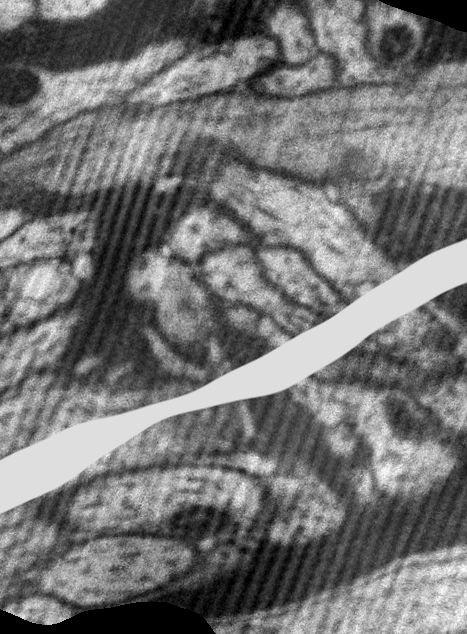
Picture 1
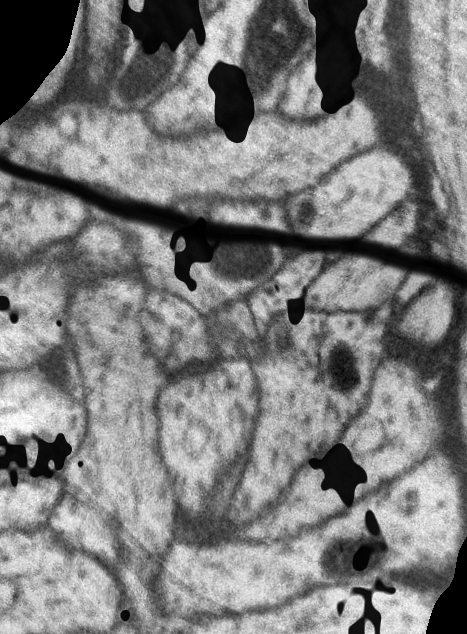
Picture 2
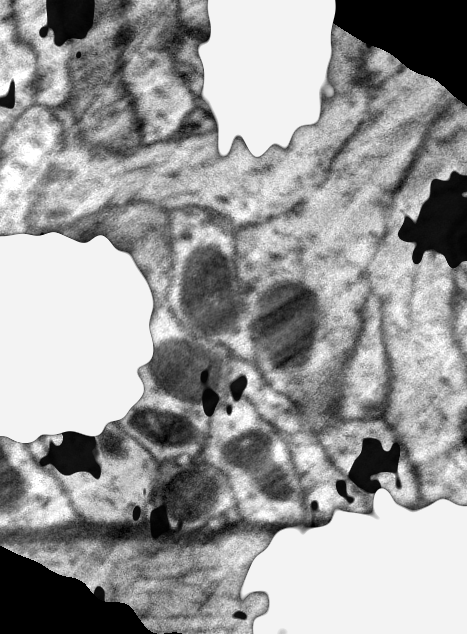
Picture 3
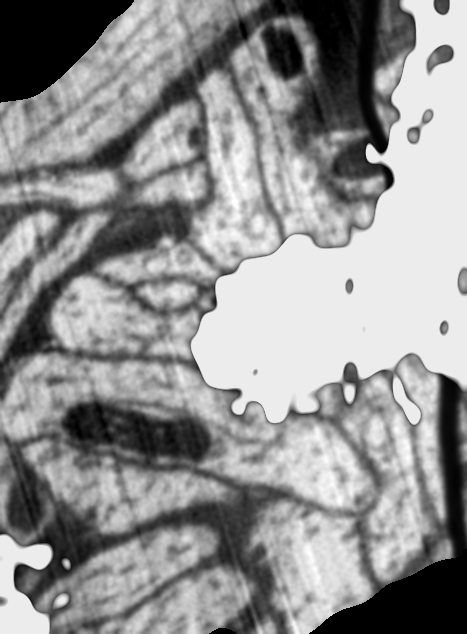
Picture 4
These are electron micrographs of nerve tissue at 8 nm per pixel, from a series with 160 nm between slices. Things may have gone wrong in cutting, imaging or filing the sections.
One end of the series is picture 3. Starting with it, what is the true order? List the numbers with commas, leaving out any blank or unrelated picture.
3, 2, 4, 1

